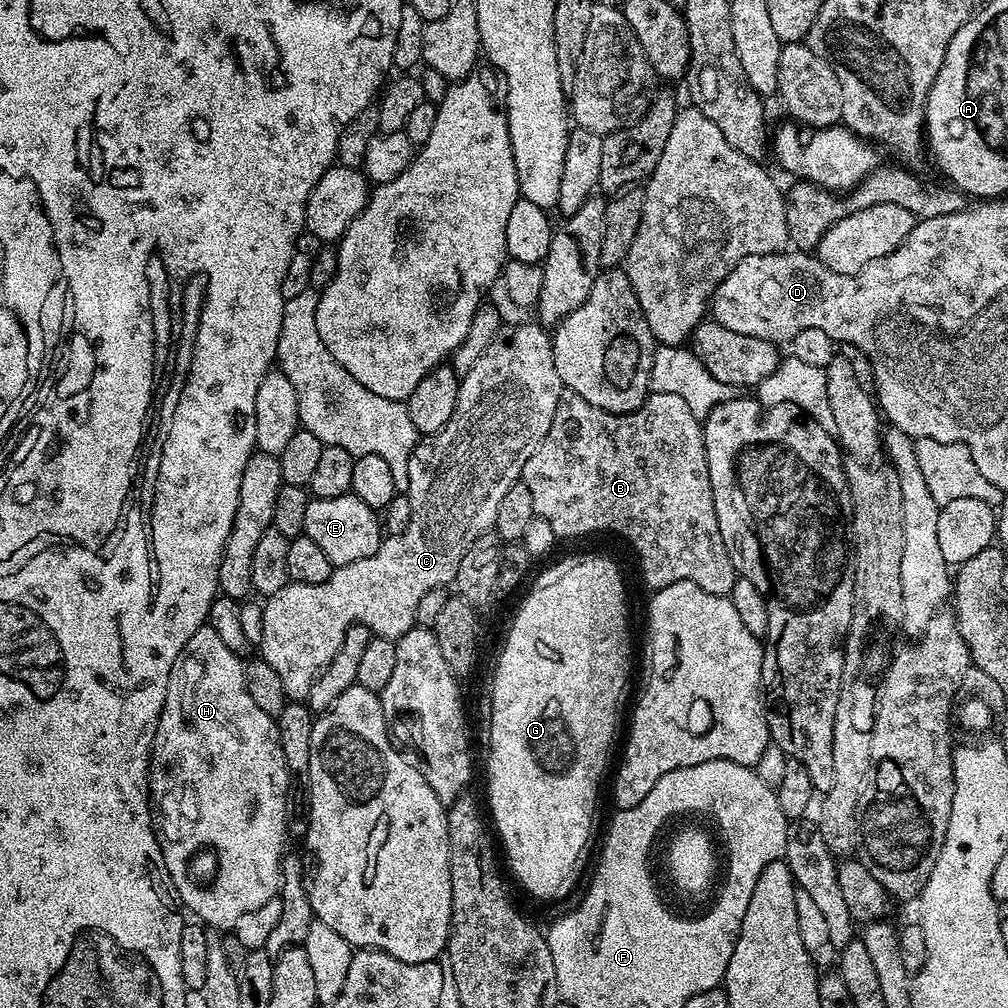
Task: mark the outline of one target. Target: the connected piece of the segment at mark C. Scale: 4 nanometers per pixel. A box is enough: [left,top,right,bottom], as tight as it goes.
[258,322,564,701]

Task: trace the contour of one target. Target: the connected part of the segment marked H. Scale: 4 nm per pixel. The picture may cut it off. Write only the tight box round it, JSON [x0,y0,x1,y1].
[148,626,290,930]

